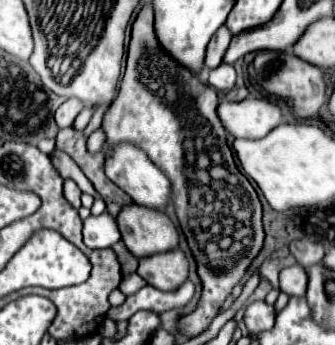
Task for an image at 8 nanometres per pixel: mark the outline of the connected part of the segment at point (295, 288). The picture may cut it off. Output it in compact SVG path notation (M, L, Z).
M298 263L280 271L280 291L288 293L288 295L304 295L306 283L308 283L306 271Z

